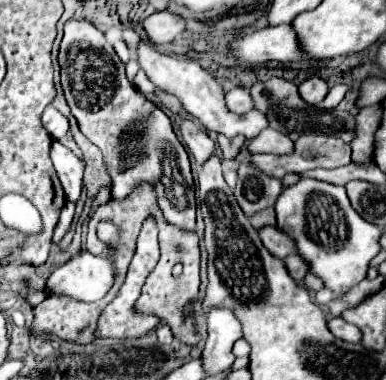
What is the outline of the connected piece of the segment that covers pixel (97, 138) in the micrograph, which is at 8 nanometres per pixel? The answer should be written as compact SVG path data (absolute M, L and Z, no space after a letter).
M69 20L59 48L59 64L71 114L77 118L81 132L103 154L111 178L111 200L125 200L139 184L151 184L167 224L187 232L195 230L195 188L187 152L177 140L167 114L129 84L125 66L103 32L87 20Z

